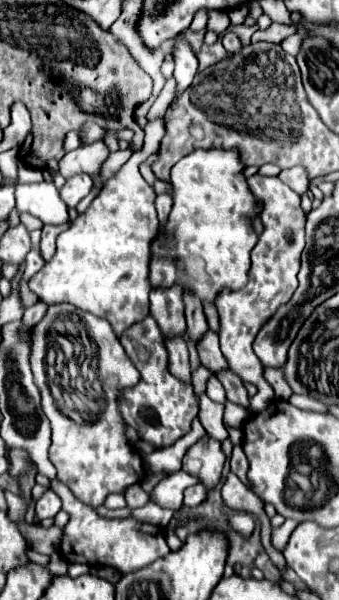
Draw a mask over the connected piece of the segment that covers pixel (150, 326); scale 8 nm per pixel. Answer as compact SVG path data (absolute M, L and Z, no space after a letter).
M146 316L146 328L144 324L130 326L122 334L122 342L126 354L132 358L142 378L134 388L126 390L118 400L120 412L126 418L126 422L138 430L138 436L142 440L154 444L156 448L172 446L178 438L190 432L192 420L198 416L198 402L194 398L192 386L186 386L184 382L170 376L164 338L152 316Z

